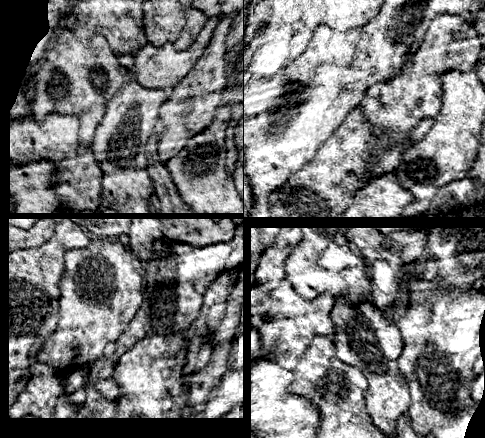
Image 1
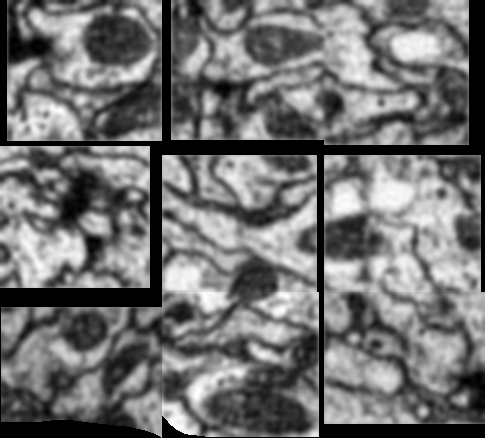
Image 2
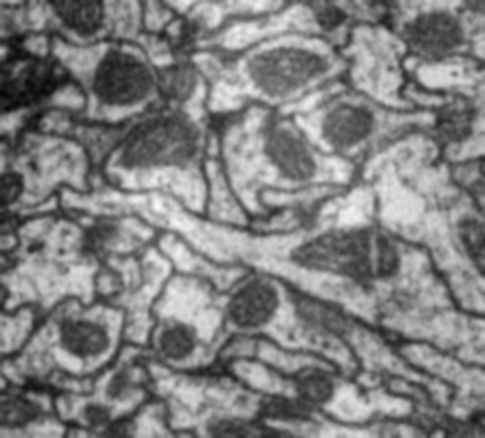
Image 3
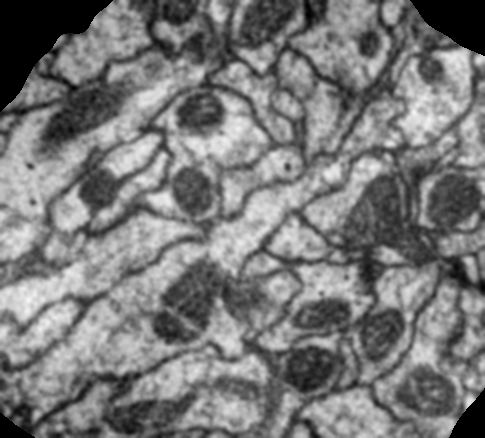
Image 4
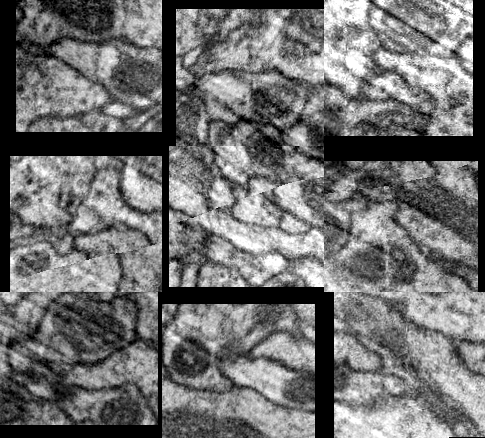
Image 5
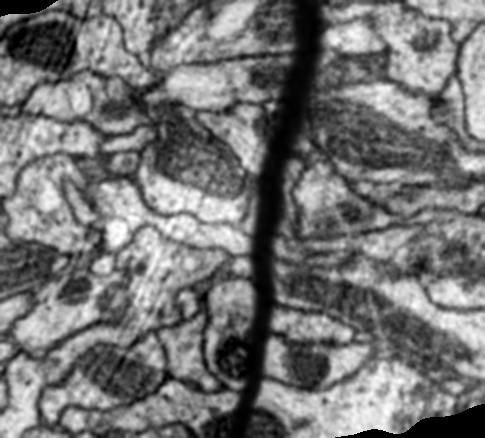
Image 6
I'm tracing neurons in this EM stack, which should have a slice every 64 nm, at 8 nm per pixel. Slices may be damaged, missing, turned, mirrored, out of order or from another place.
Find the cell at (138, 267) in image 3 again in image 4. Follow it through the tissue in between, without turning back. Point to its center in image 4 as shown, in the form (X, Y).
(291, 108)

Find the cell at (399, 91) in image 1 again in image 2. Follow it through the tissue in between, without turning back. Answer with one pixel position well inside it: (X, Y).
(439, 362)

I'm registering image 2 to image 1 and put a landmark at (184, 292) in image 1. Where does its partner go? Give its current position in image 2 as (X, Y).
(137, 135)

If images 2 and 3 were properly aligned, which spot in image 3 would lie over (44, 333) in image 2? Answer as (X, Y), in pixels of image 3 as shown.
(47, 339)

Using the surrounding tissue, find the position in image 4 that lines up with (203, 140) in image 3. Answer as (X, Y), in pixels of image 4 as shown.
(358, 249)

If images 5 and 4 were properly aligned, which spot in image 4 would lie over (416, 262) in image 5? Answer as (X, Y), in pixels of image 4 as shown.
(165, 342)

